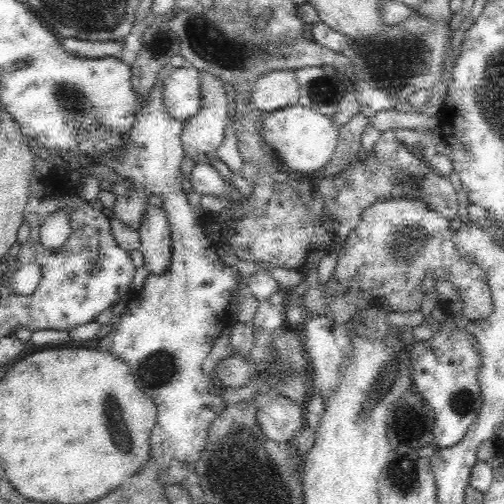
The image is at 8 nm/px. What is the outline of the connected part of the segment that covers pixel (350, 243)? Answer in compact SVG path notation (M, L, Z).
M406 197L383 200L371 204L362 213L358 226L349 232L344 246L338 250L337 265L332 276L328 279L328 287L334 294L344 294L348 291L370 293L373 305L380 307L386 299L393 311L412 312L420 309L424 298L423 280L434 277L434 280L445 276L456 286L458 296L462 299L462 314L471 322L484 320L491 315L493 300L491 288L487 283L486 271L475 262L466 260L456 248L450 222L444 220L440 213L430 210L428 203L421 200L412 200Z

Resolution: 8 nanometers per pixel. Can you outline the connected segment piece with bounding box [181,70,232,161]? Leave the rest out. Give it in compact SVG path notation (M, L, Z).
M204 70L200 71L200 88L200 93L202 93L200 110L198 110L198 114L194 114L194 116L191 116L183 123L181 135L184 154L197 161L215 153L220 144L222 144L226 122L230 119L230 107L232 104L227 100L224 81L220 77L210 75Z

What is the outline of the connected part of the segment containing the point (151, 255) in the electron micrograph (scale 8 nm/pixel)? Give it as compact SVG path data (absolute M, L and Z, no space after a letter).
M149 205L137 228L140 235L139 250L149 274L162 274L171 263L171 230L162 207Z

